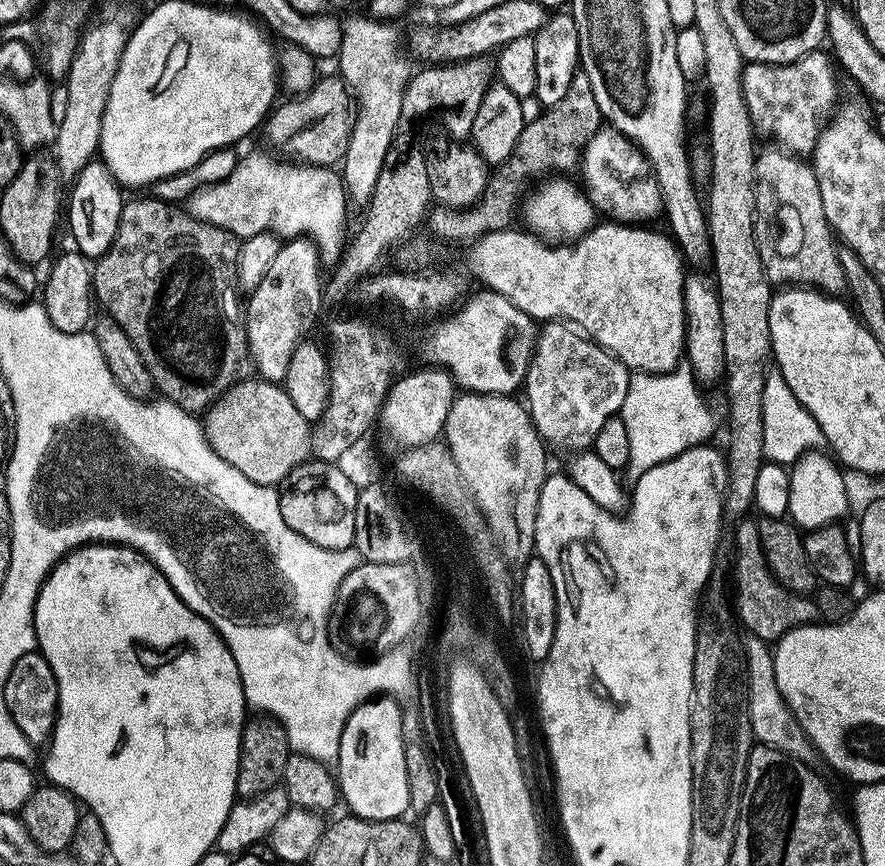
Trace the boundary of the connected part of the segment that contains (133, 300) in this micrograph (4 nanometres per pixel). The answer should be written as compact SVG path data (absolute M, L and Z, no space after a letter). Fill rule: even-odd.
M155 198L147 199L136 200L133 204L132 201L125 203L122 222L118 226L118 238L114 238L110 250L103 258L95 261L94 264L94 296L98 301L99 307L101 304L112 315L113 322L128 335L129 342L136 347L136 352L140 355L141 362L148 367L148 372L152 375L153 382L160 387L159 395L172 404L178 405L182 410L193 414L204 414L207 413L212 405L218 403L231 388L236 387L241 379L240 371L243 370L244 363L247 365L250 360L248 329L245 317L242 315L242 300L240 304L240 296L236 293L236 279L242 273L240 265L242 240L241 237L230 234L218 226L207 224L198 218L194 218L192 213L183 207L176 204L167 204Z

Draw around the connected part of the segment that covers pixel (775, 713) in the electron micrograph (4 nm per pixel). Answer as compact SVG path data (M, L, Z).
M749 635L744 644L744 656L748 659L748 680L746 676L746 707L752 734L757 745L773 748L787 756L793 756L801 764L815 765L818 753L812 740L797 722L788 703L782 698L776 681L776 659L771 647L756 636Z

